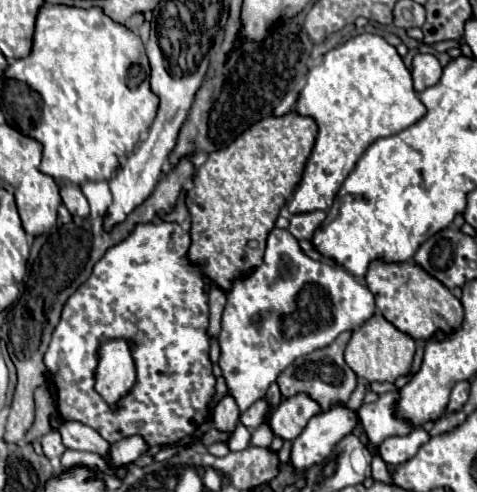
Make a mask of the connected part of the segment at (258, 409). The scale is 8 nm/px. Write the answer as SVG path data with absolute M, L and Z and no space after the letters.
M259 398L259 402L255 402L247 412L241 414L241 424L247 428L257 428L265 420L265 416L269 416L269 412L271 412L269 402L265 398Z

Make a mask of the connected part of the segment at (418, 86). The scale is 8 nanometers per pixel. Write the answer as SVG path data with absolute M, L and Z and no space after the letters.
M415 54L413 56L413 66L411 66L411 76L413 76L413 86L417 92L423 92L425 88L433 86L441 78L441 64L433 54Z

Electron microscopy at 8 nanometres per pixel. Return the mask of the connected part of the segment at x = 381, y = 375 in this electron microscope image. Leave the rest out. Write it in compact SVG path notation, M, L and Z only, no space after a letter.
M375 314L359 330L353 332L345 348L345 362L359 378L365 378L367 382L395 382L399 376L405 376L409 372L413 354L415 354L415 340L397 330L383 316Z

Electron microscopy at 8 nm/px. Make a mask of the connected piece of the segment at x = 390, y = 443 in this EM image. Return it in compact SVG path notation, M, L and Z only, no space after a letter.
M415 428L411 434L405 436L391 436L381 444L381 458L393 466L403 464L411 460L427 440L429 434L423 428Z

